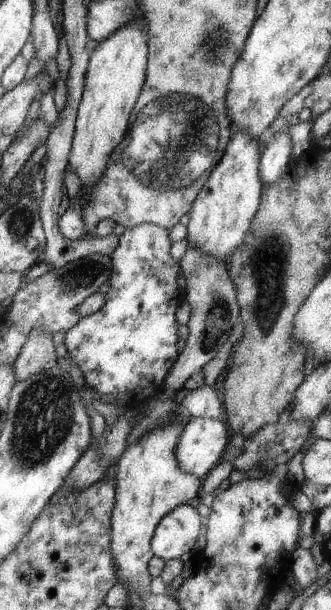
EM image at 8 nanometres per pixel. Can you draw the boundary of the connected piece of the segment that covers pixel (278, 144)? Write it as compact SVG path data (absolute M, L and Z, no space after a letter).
M284 129L279 130L262 150L262 162L259 164L259 174L264 186L276 183L290 168L292 159L292 138Z

